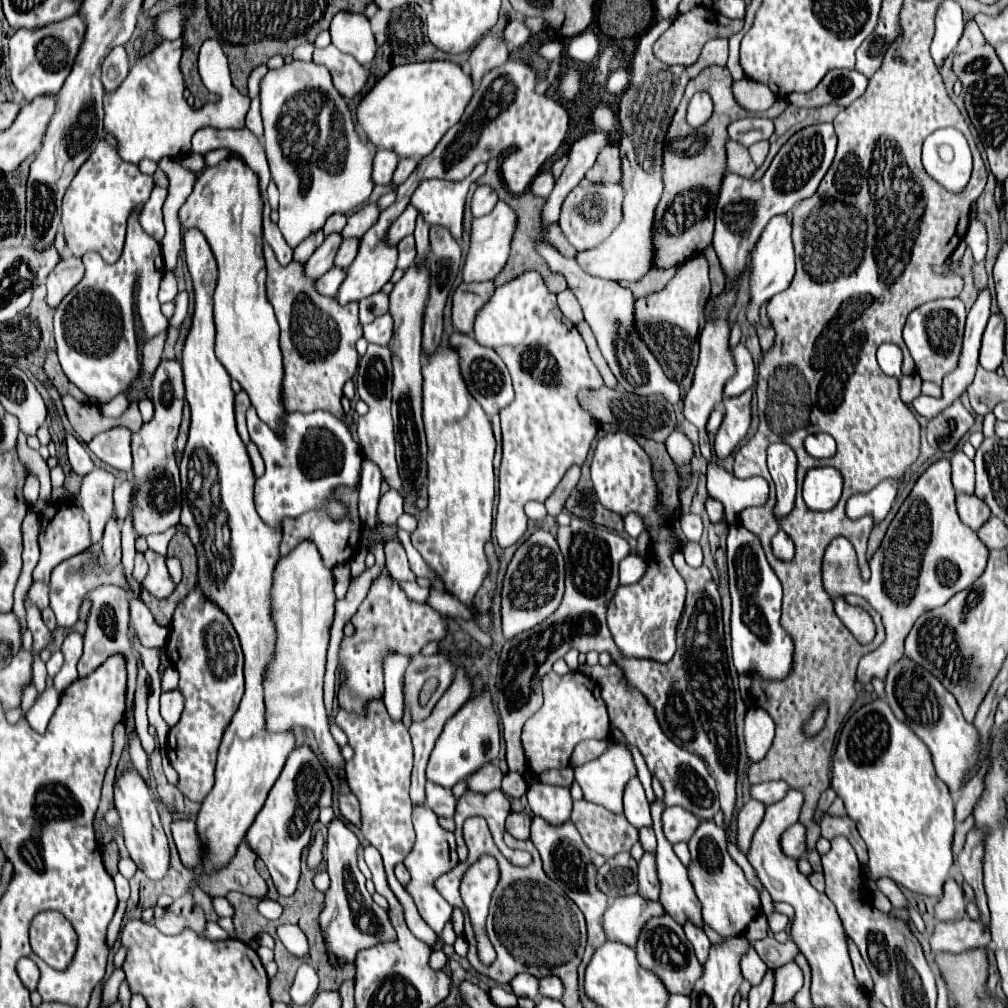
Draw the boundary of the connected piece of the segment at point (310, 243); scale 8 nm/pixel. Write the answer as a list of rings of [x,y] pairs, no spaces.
[[[317,231],[317,233],[313,233],[313,235],[309,235],[303,243],[299,243],[297,247],[295,247],[295,253],[293,253],[293,259],[295,261],[301,261],[301,263],[305,263],[311,255],[313,255],[313,251],[323,243],[323,231]]]

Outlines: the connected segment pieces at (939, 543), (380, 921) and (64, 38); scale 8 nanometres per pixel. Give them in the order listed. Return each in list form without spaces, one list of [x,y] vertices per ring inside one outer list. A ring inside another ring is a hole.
[[[939,459],[917,479],[911,495],[891,521],[881,547],[869,561],[871,579],[863,587],[863,597],[881,613],[887,639],[881,647],[861,659],[857,667],[859,682],[869,684],[877,677],[873,689],[879,699],[885,699],[885,685],[881,680],[889,673],[889,665],[903,657],[903,641],[909,635],[911,625],[921,613],[945,605],[955,593],[973,585],[985,571],[987,559],[987,545],[975,531],[963,525],[957,515],[951,465],[947,459]]]
[[[335,817],[329,825],[325,847],[325,861],[327,873],[331,877],[331,887],[325,893],[325,909],[321,911],[319,917],[321,931],[329,949],[329,959],[335,965],[353,961],[355,955],[361,949],[367,949],[369,945],[379,945],[381,941],[397,939],[387,911],[381,909],[365,889],[365,875],[357,865],[357,849],[359,849],[357,835],[343,823],[341,817]]]
[[[79,15],[51,23],[39,29],[19,29],[9,37],[9,59],[11,59],[11,81],[27,101],[33,101],[43,93],[57,93],[65,83],[69,69],[85,39],[85,21]]]

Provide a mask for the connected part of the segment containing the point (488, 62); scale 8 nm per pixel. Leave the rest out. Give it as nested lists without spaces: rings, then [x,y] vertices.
[[[491,33],[485,35],[477,47],[471,51],[469,63],[471,63],[471,79],[475,83],[475,87],[481,83],[481,77],[485,71],[491,71],[495,67],[499,67],[501,63],[505,63],[511,55],[511,49],[507,45],[507,41],[503,39],[503,33]]]

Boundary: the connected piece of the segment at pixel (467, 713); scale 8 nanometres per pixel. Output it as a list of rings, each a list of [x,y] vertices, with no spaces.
[[[483,687],[483,691],[469,699],[443,727],[443,733],[439,735],[435,749],[431,753],[429,765],[427,765],[427,779],[453,789],[459,781],[471,777],[473,773],[477,773],[477,769],[481,769],[485,763],[497,759],[499,755],[499,747],[501,747],[501,729],[499,729],[499,717],[493,705],[493,697],[489,693],[487,687]]]

